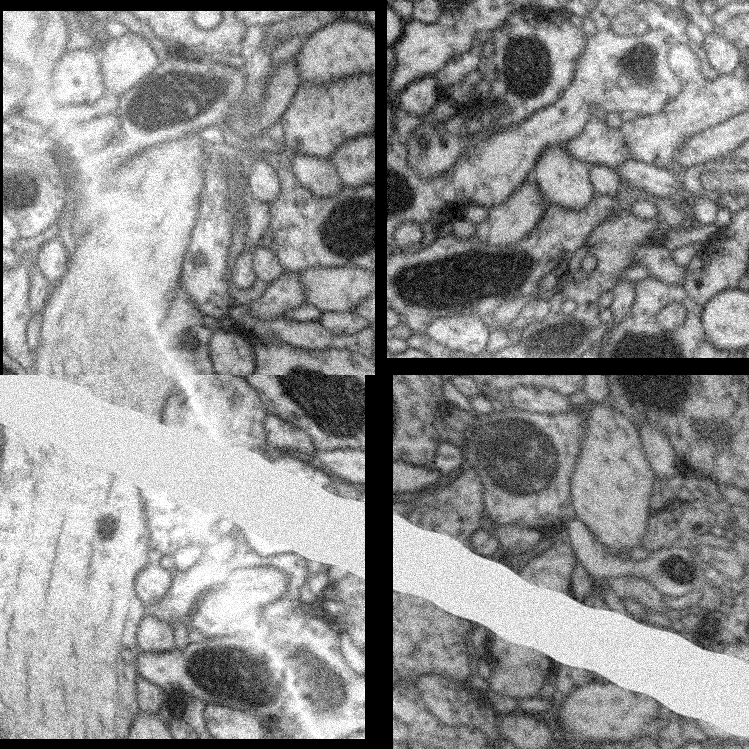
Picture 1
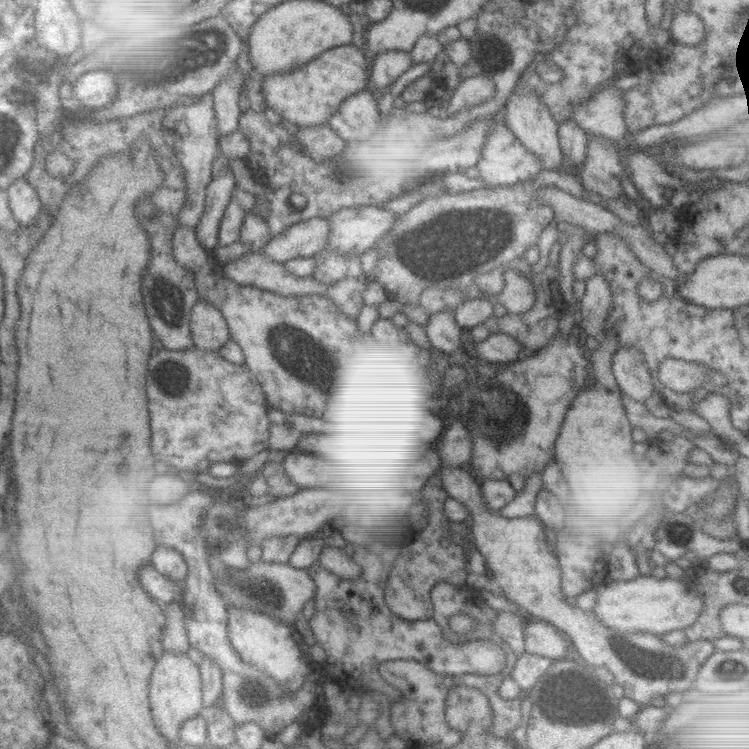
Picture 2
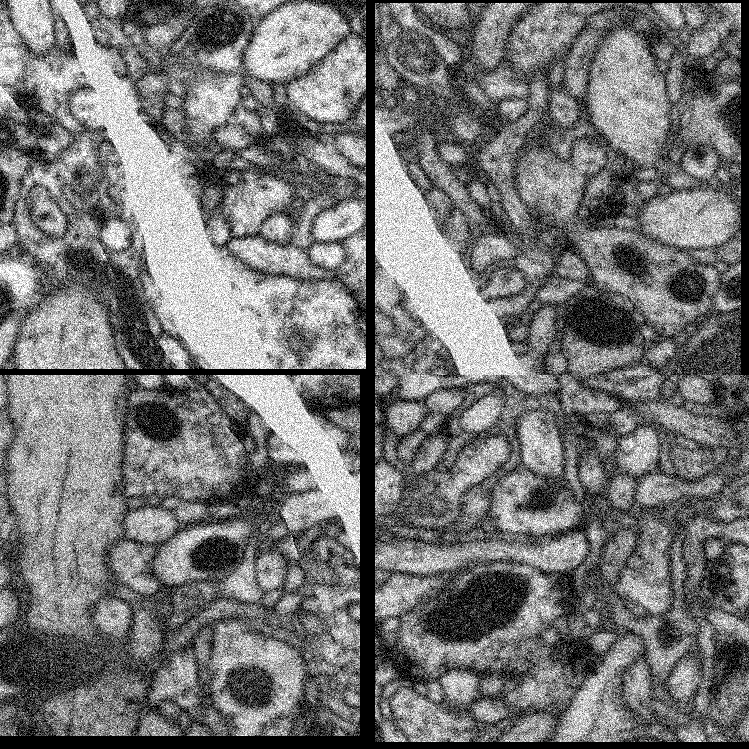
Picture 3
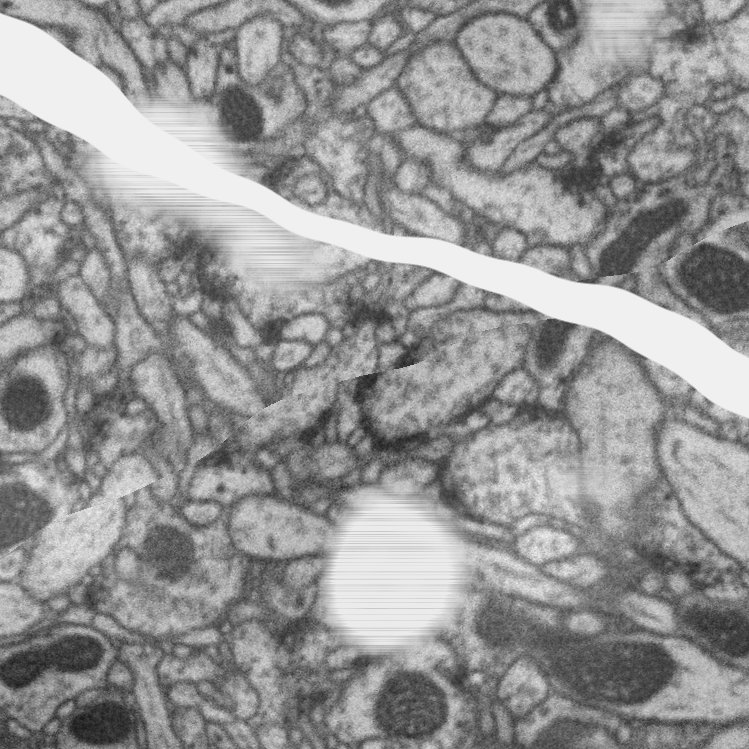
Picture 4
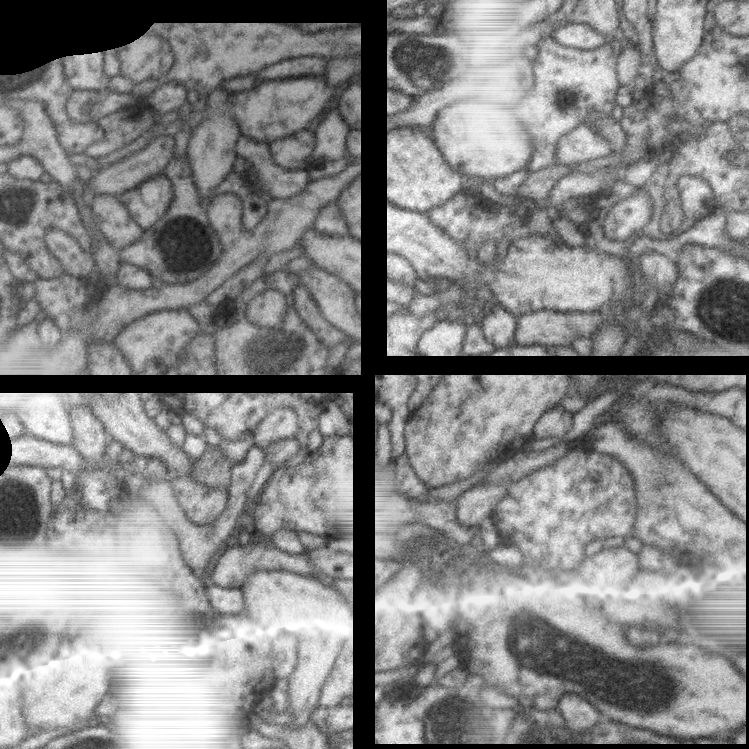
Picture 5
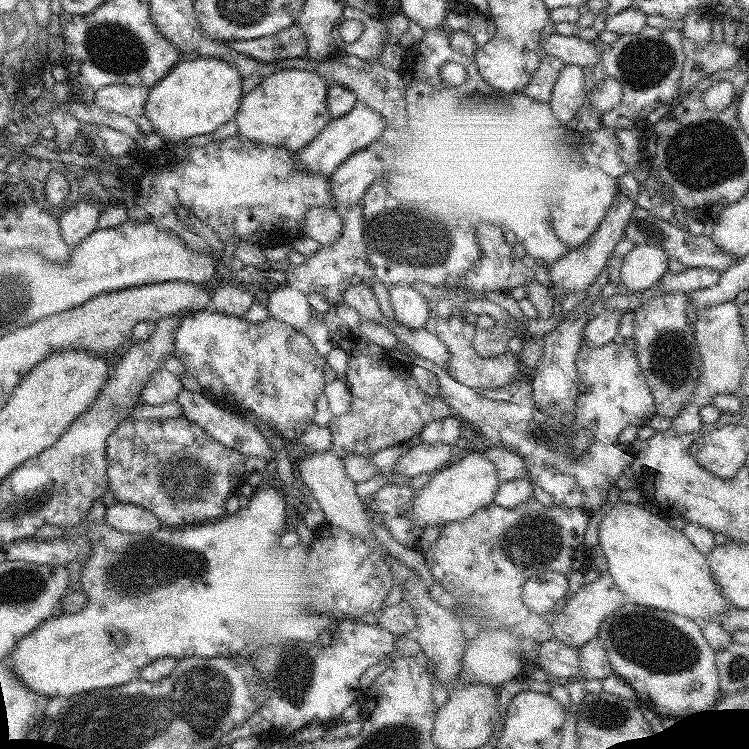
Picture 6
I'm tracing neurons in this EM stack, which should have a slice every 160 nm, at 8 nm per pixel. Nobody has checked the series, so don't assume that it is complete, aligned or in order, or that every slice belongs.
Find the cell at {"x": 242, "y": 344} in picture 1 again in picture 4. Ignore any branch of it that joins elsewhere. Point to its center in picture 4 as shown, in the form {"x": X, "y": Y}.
{"x": 513, "y": 389}

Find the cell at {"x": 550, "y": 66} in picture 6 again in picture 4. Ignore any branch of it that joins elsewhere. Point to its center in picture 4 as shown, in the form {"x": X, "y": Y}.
{"x": 171, "y": 81}

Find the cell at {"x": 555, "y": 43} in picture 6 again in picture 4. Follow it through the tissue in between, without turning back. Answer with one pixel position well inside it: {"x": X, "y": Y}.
{"x": 232, "y": 15}

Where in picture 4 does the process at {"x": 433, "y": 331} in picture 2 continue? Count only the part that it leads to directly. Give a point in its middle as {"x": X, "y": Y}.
{"x": 311, "y": 328}

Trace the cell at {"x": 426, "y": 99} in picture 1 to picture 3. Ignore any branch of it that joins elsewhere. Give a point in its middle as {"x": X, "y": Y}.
{"x": 404, "y": 416}

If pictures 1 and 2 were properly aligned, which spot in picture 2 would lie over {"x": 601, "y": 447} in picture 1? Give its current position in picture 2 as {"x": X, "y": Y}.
{"x": 582, "y": 398}

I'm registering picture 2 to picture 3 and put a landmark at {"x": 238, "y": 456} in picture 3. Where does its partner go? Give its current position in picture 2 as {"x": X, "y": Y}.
{"x": 245, "y": 425}

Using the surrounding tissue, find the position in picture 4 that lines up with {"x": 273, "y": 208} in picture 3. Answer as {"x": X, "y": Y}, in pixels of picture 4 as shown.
{"x": 513, "y": 217}

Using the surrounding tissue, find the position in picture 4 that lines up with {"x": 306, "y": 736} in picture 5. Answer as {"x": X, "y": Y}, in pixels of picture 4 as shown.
{"x": 276, "y": 671}

